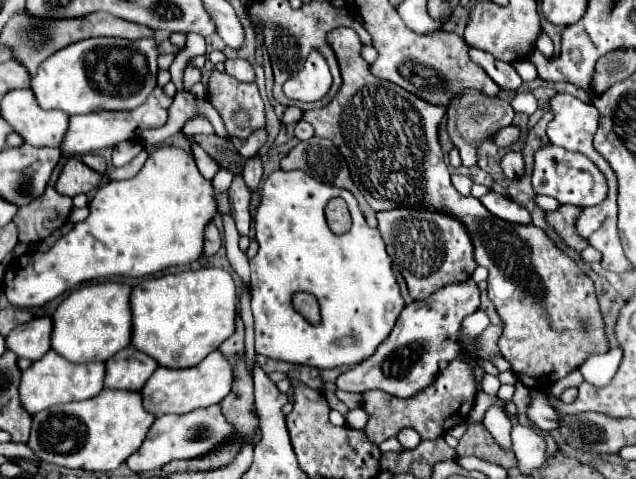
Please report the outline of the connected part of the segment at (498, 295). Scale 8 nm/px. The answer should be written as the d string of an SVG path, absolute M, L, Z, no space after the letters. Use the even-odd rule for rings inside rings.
M351 28L331 30L327 34L327 42L331 44L337 56L343 76L343 88L329 106L305 112L303 120L307 120L315 128L315 136L329 138L339 148L339 152L347 160L355 186L361 190L361 194L375 212L393 208L431 210L449 214L467 228L467 234L471 236L475 248L473 256L477 266L489 270L489 298L493 300L505 324L503 334L499 338L501 354L513 366L513 372L521 376L519 380L531 390L547 390L551 388L551 384L579 368L583 360L587 360L587 356L607 352L609 342L605 336L605 322L599 310L593 280L563 250L555 246L555 242L545 234L545 230L533 224L505 222L487 212L487 208L483 208L477 198L461 196L453 188L439 144L439 124L445 116L445 108L431 106L425 100L411 96L411 92L387 80L371 76L369 64L361 60L361 40ZM583 322L593 322L593 332L583 332Z

